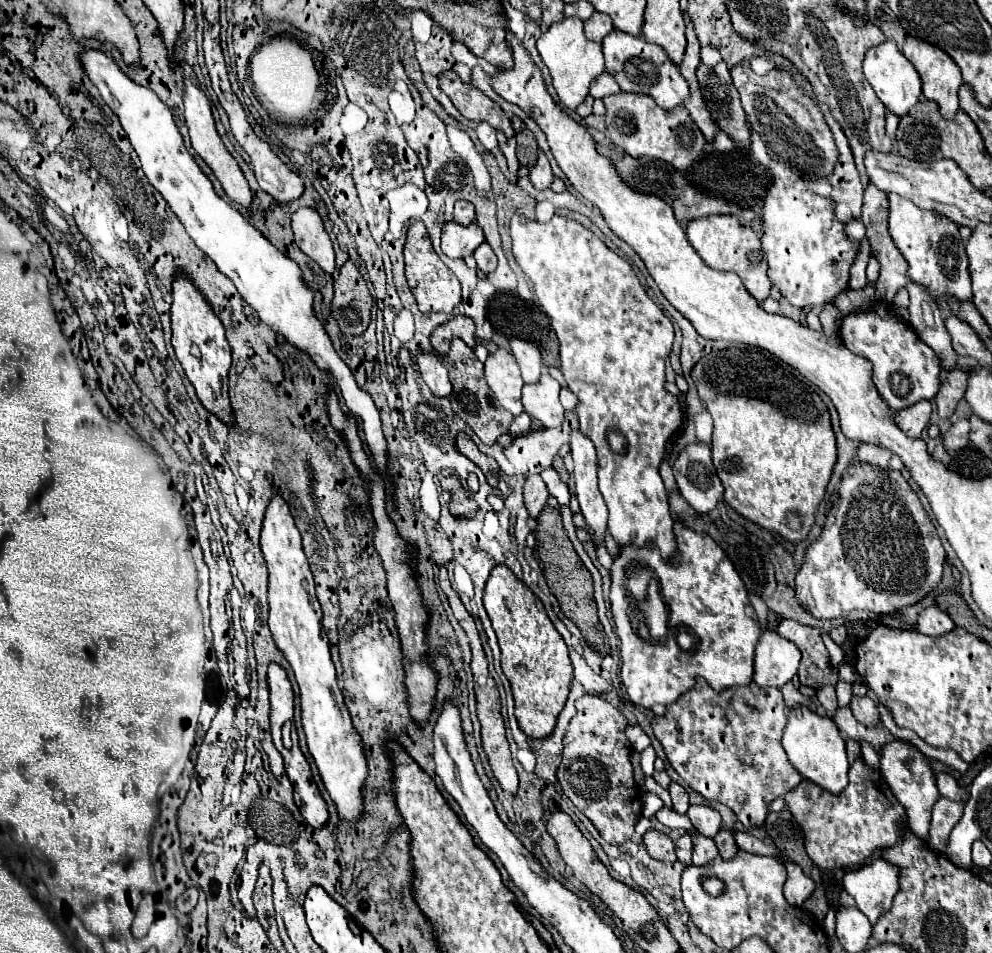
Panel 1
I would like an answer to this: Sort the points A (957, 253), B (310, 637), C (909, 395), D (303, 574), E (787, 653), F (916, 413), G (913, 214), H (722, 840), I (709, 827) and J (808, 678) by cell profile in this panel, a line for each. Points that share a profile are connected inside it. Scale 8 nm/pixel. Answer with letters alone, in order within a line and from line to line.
A G
B D
C
E
F
H
I
J

